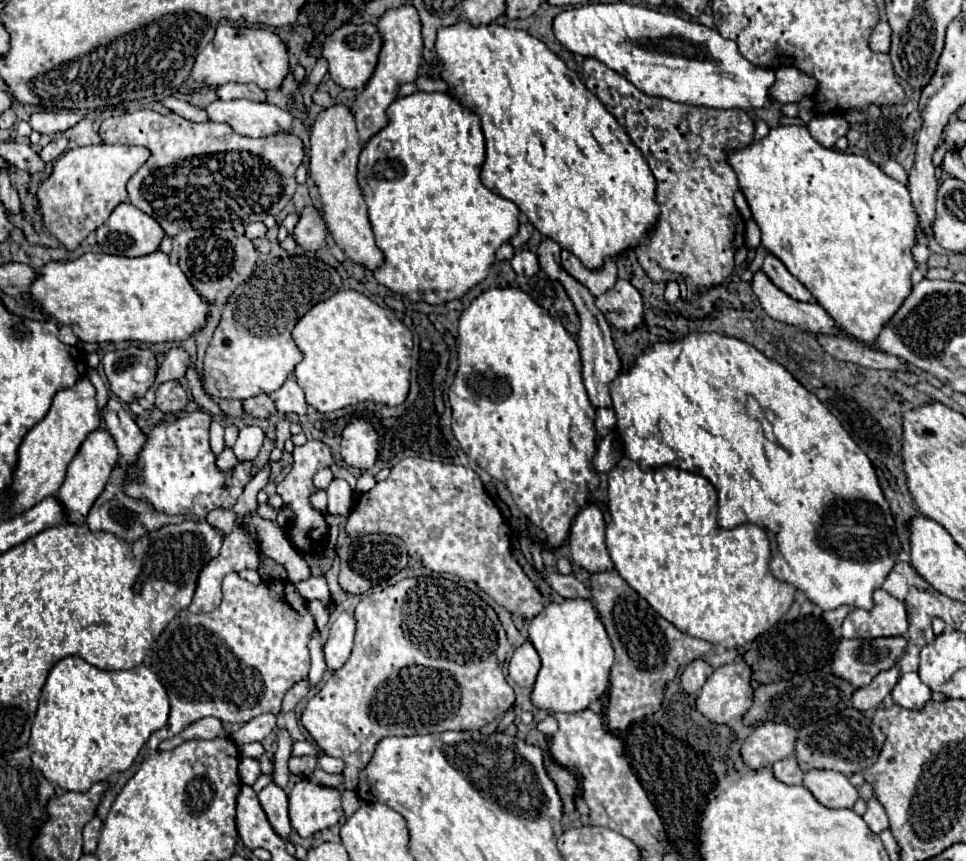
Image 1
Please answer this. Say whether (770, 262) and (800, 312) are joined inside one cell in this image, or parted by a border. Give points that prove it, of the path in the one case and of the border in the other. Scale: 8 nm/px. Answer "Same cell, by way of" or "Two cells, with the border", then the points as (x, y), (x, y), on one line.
Two cells, with the border (762, 270), (789, 297), (802, 302), (815, 302)

